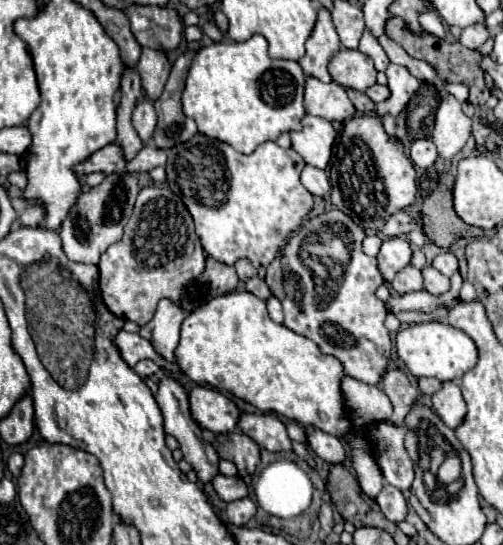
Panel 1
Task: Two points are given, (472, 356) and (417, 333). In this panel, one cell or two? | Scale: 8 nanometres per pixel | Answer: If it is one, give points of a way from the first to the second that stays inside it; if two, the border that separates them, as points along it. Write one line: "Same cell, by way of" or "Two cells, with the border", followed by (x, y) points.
Same cell, by way of (444, 333)

